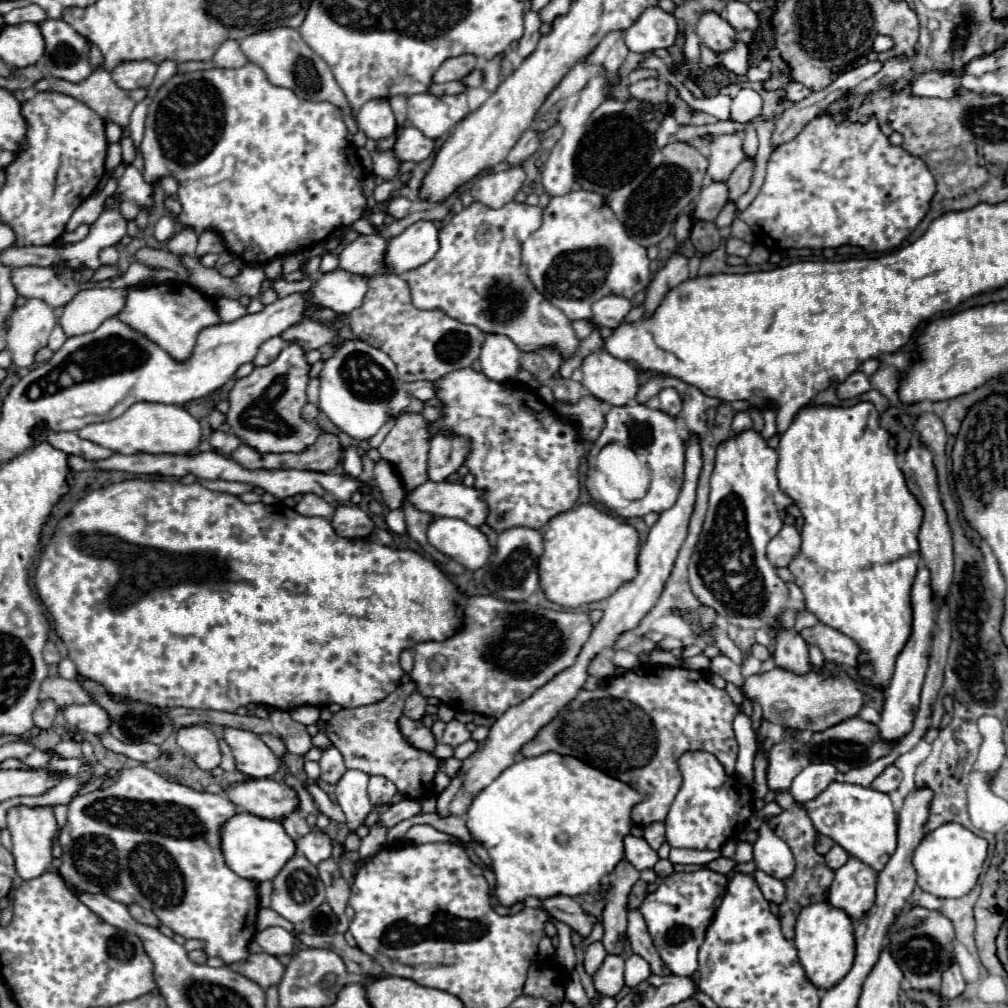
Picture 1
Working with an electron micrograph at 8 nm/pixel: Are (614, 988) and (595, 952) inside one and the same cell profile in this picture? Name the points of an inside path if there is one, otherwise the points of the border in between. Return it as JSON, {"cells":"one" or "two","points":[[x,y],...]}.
{"cells":"two","points":[[591,977],[592,974],[596,972],[598,968],[600,968],[602,962],[604,961],[604,958],[609,953]]}

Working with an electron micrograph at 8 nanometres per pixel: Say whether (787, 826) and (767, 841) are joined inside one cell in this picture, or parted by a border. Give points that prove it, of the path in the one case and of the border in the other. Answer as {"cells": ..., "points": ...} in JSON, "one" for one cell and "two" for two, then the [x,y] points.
{"cells":"two","points":[[767,822],[768,826],[774,831],[774,834],[788,844],[795,860],[795,869],[793,869],[792,876],[785,877],[783,881]]}

